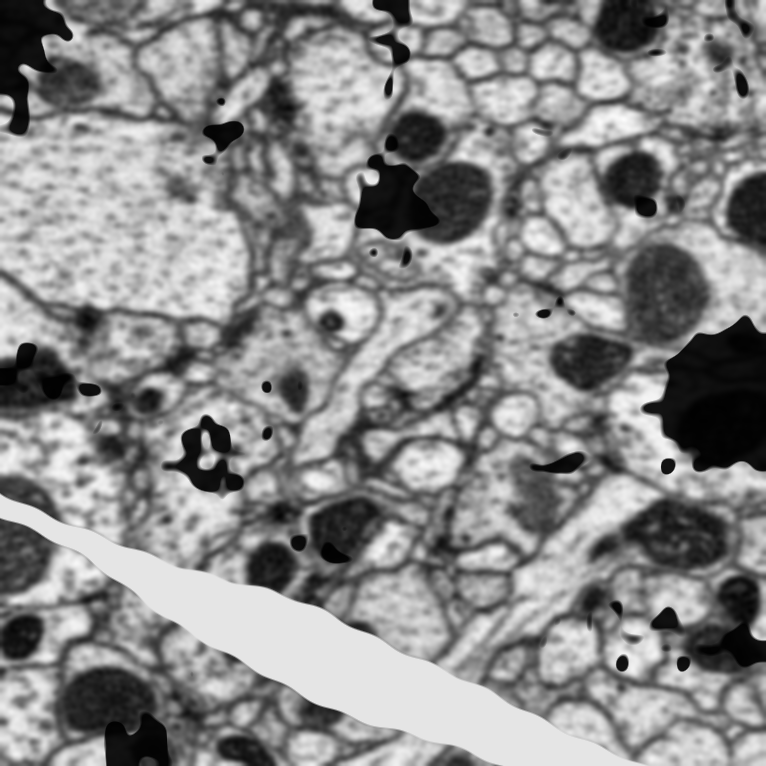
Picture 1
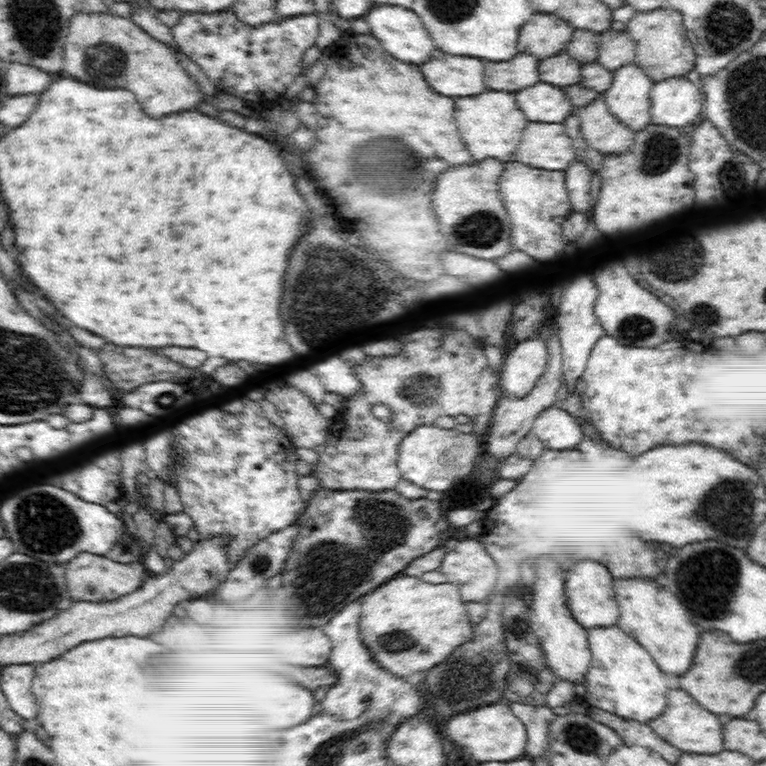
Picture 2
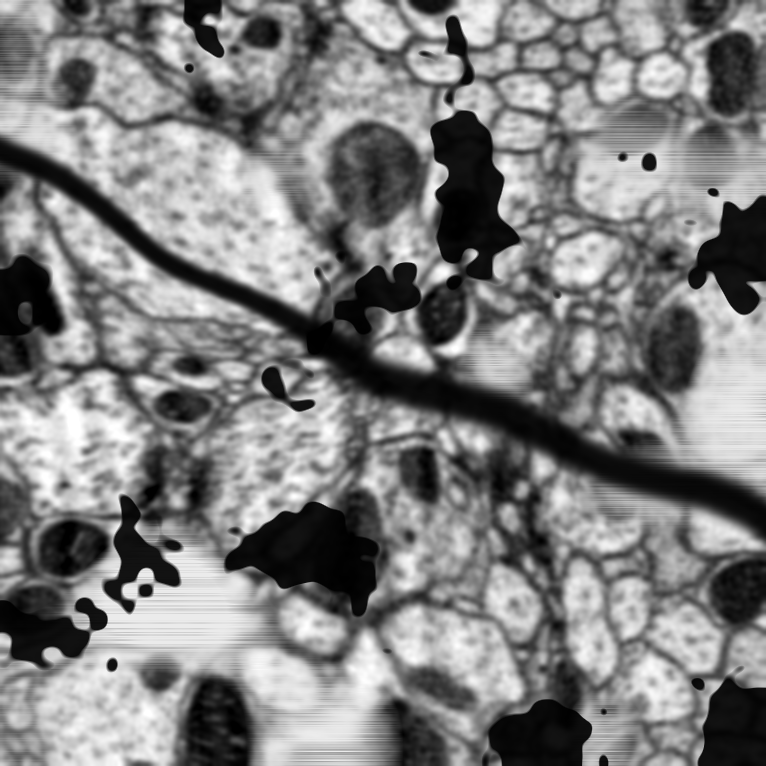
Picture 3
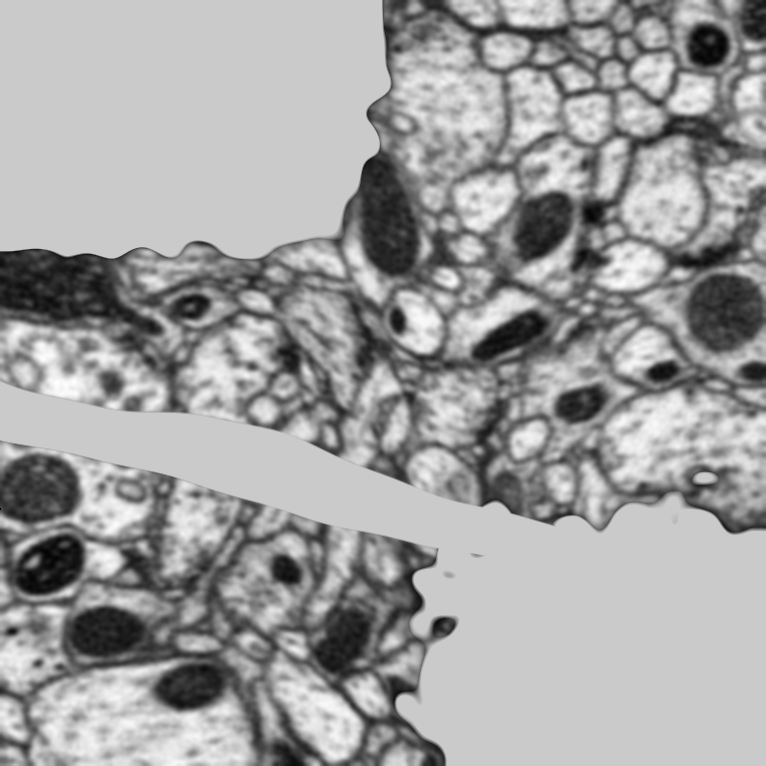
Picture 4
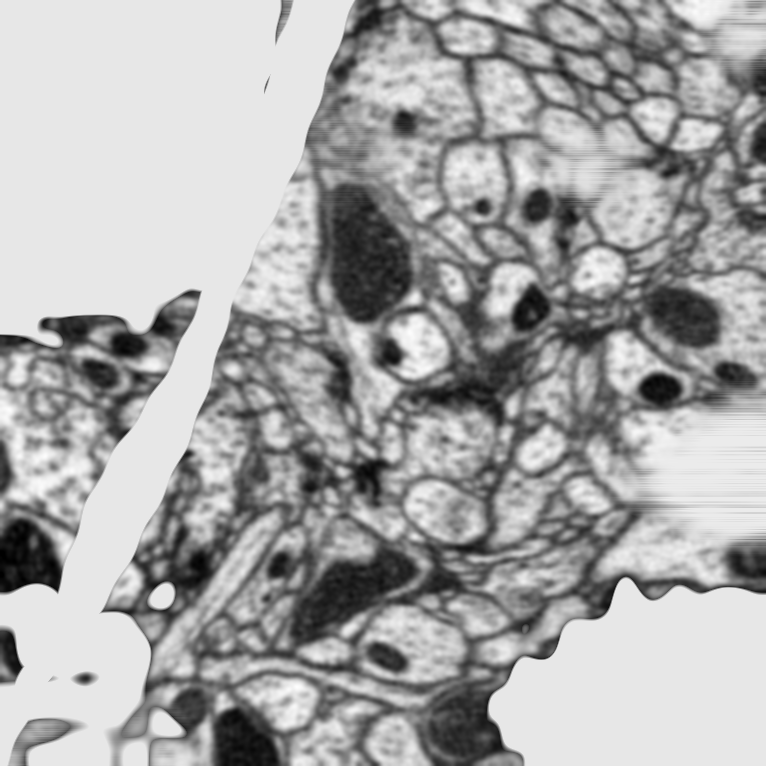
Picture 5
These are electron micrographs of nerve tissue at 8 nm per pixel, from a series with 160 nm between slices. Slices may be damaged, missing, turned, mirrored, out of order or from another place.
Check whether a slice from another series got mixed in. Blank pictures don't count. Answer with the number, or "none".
none

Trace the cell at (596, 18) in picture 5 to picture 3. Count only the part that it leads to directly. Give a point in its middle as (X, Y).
(572, 1)

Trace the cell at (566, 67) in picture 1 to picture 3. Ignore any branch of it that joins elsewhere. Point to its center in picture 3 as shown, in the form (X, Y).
(612, 80)

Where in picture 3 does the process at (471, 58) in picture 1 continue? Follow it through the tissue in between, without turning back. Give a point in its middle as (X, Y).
(529, 91)

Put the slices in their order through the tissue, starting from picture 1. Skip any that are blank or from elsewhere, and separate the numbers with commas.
1, 4, 5, 2, 3

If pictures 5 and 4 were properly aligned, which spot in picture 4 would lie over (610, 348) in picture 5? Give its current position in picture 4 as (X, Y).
(633, 337)

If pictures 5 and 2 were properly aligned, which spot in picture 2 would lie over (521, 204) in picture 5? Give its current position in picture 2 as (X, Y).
(516, 231)

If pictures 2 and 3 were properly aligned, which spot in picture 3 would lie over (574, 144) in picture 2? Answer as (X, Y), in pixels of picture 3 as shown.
(549, 131)

